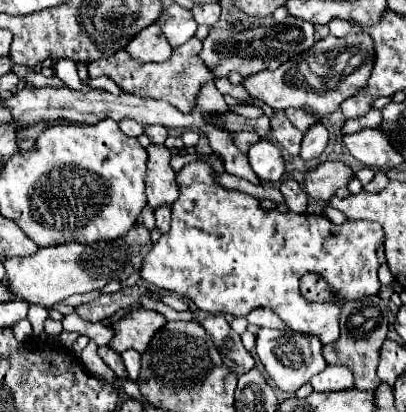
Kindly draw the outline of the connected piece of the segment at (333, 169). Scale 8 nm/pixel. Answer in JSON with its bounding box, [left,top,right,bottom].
[305,162,353,200]

